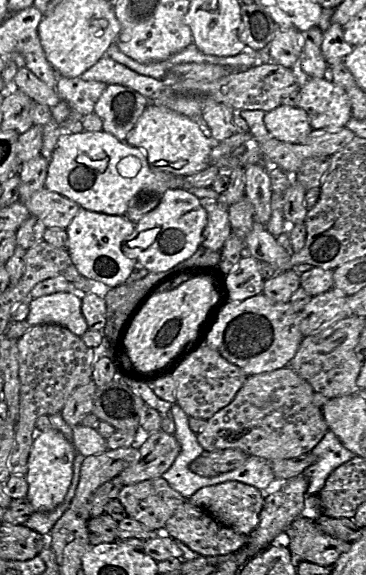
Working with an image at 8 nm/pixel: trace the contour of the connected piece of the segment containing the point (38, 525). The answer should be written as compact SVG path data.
M76 453L75 459L73 461L73 477L70 487L64 500L52 511L49 512L34 512L29 519L24 523L24 525L43 536L49 536L52 528L56 522L61 518L61 516L68 510L71 501L75 495L79 479L80 479L80 469L84 460L84 456Z

